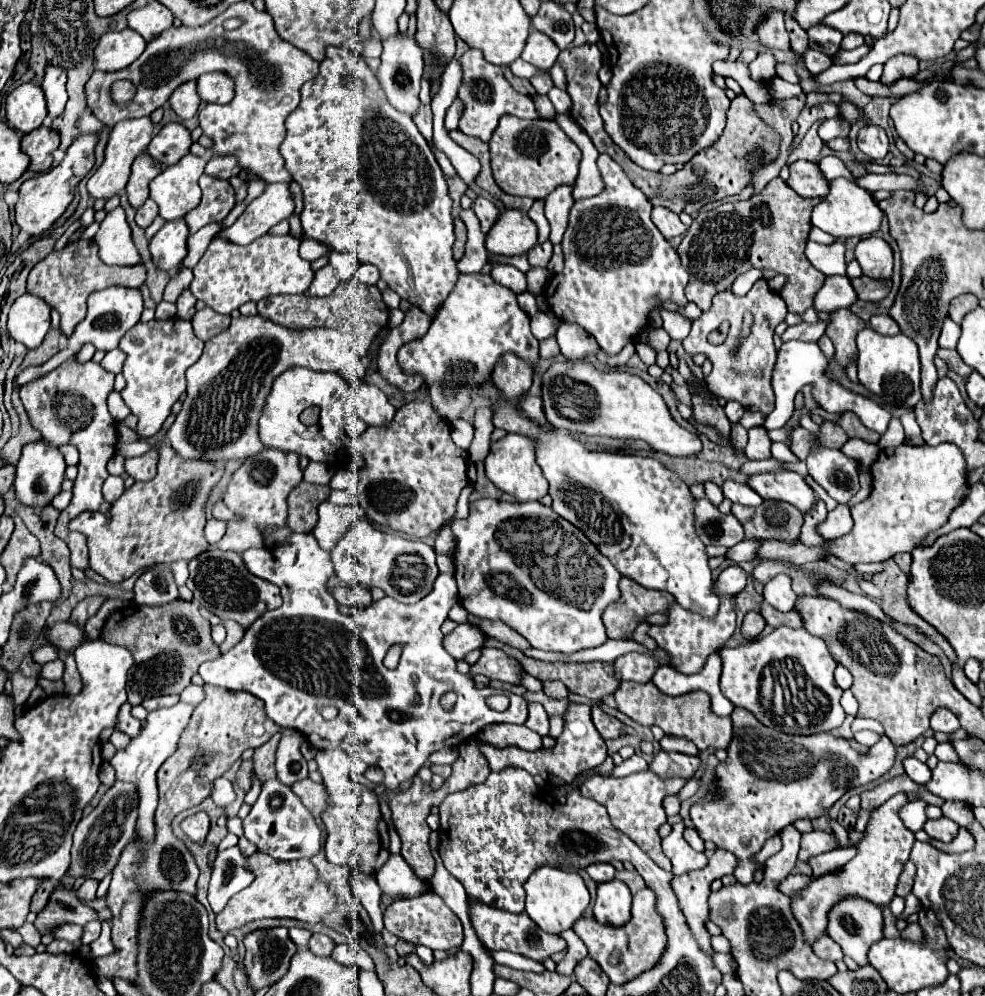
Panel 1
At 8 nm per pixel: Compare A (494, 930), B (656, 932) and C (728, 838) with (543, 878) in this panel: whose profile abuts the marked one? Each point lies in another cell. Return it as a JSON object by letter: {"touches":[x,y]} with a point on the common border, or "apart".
{"A":{"touches":[538,925]},"B":{"touches":[577,920]},"C":"apart"}

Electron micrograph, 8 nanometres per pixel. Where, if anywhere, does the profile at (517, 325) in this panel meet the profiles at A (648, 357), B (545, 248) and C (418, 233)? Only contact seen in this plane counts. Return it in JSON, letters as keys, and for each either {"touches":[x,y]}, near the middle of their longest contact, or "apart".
{"A":"apart","B":"apart","C":{"touches":[447,296]}}

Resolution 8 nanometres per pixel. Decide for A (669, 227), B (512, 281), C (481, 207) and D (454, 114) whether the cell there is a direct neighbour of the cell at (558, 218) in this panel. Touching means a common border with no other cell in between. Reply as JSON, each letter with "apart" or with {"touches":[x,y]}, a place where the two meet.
{"A":"apart","B":"apart","C":"apart","D":"apart"}

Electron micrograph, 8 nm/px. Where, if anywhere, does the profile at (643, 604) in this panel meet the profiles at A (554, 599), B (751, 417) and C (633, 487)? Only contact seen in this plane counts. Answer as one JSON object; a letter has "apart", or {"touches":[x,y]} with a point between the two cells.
{"A":{"touches":[610,605]},"B":"apart","C":{"touches":[651,587]}}

